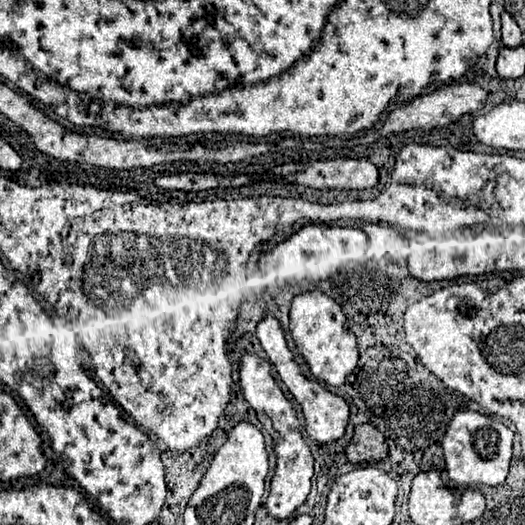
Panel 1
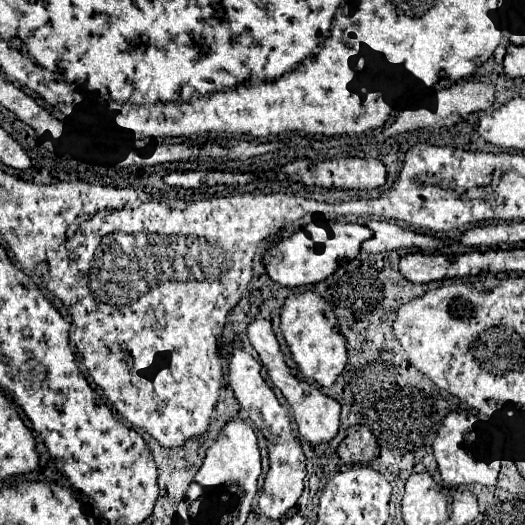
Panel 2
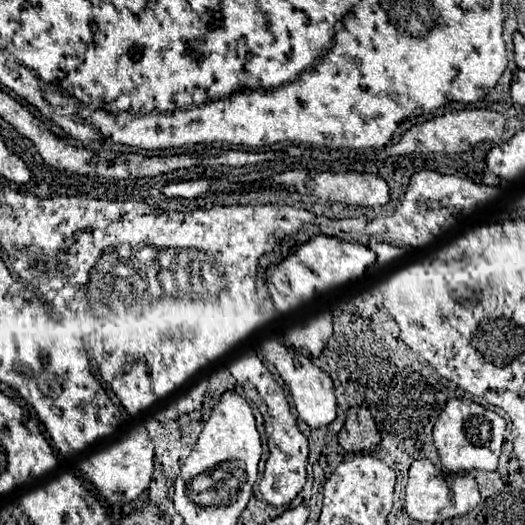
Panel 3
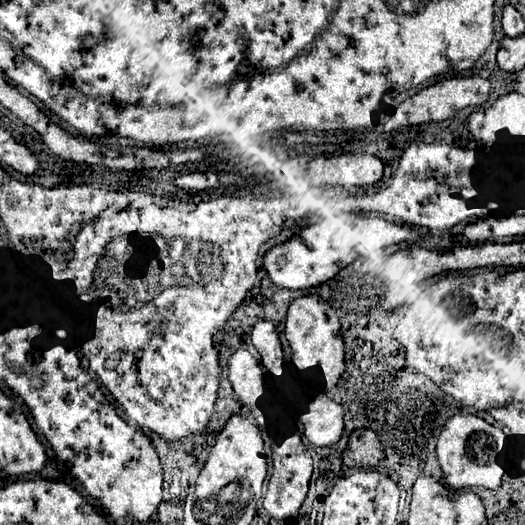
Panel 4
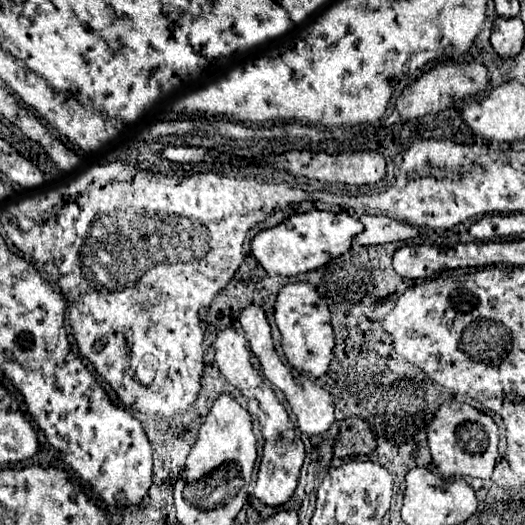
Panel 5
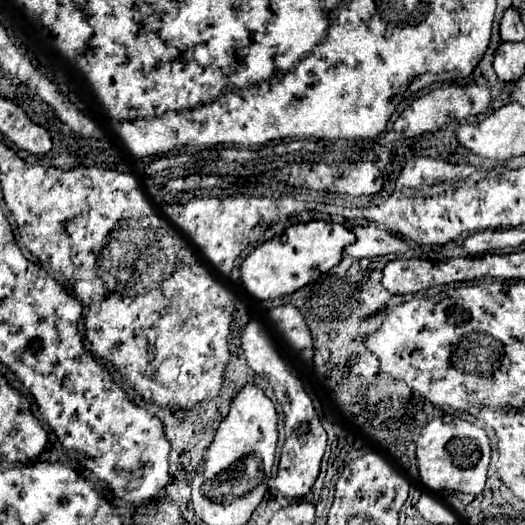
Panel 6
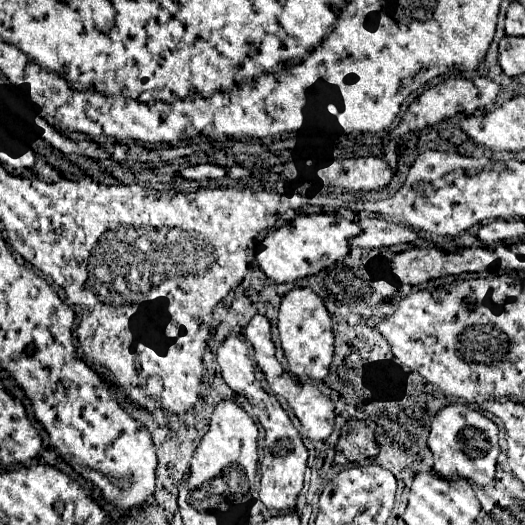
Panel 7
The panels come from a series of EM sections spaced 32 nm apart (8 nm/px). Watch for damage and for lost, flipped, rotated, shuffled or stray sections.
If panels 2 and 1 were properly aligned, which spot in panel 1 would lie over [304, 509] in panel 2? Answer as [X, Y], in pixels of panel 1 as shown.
[311, 508]

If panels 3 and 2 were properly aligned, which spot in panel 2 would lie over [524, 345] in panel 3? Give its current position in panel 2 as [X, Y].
[519, 353]

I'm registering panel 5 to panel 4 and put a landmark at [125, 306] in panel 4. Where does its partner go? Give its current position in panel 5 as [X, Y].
[112, 286]

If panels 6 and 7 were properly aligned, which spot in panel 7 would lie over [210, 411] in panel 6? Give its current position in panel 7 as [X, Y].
[193, 426]

